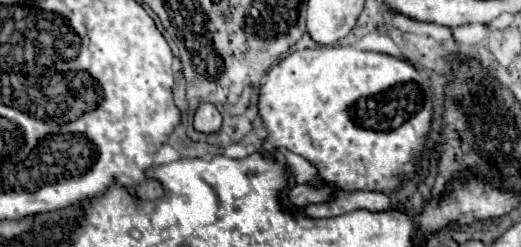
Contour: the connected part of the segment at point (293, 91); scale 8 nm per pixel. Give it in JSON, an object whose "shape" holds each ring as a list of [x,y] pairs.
{"shape":[[[320,46],[320,48],[306,48],[306,50],[296,50],[282,58],[278,64],[274,64],[266,76],[266,82],[260,88],[260,100],[258,100],[258,112],[266,128],[266,138],[262,144],[262,152],[272,154],[276,148],[286,148],[294,154],[300,154],[306,158],[314,168],[316,168],[316,178],[312,184],[294,184],[288,190],[290,204],[296,208],[306,208],[308,204],[322,204],[332,200],[334,192],[344,190],[344,192],[354,192],[354,190],[374,190],[374,192],[396,192],[402,188],[402,176],[414,176],[420,166],[420,152],[424,150],[424,144],[428,140],[430,128],[432,128],[432,114],[434,114],[434,96],[426,80],[420,76],[420,72],[394,56],[380,54],[380,52],[368,52],[368,50],[356,50],[352,46]]]}

